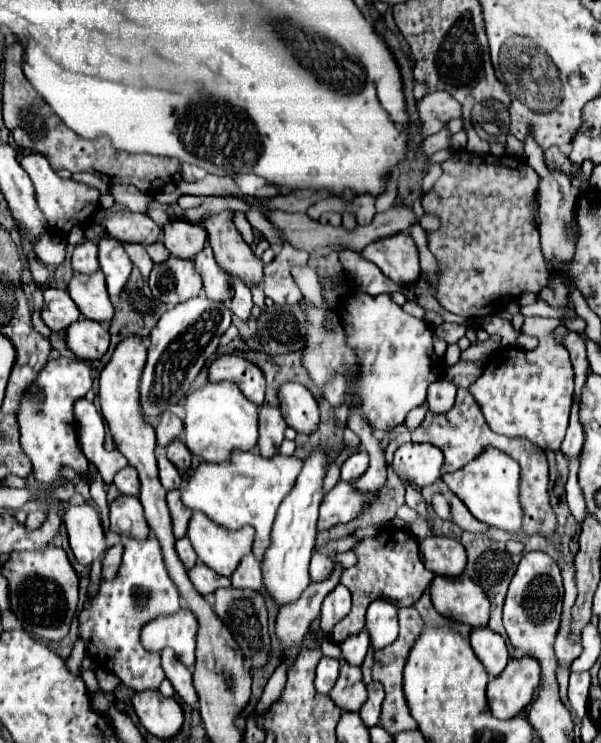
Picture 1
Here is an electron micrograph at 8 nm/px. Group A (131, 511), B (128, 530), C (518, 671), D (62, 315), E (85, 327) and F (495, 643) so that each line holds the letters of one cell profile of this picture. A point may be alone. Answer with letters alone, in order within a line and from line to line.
A B
C
D
E
F

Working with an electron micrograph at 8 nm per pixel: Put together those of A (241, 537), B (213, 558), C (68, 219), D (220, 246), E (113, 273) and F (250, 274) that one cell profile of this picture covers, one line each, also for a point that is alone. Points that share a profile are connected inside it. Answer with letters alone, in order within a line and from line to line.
A B
C
D F
E

